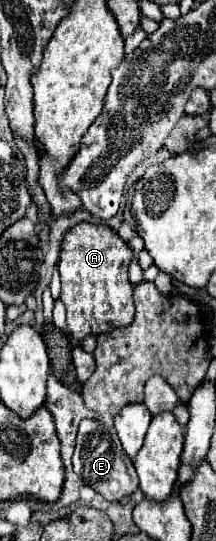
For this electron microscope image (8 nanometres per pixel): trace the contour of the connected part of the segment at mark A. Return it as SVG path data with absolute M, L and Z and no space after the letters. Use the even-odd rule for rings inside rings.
M82 223L66 231L58 259L62 279L60 299L68 309L68 333L82 341L86 335L100 335L116 327L126 327L134 319L132 283L128 281L130 247L106 225Z

